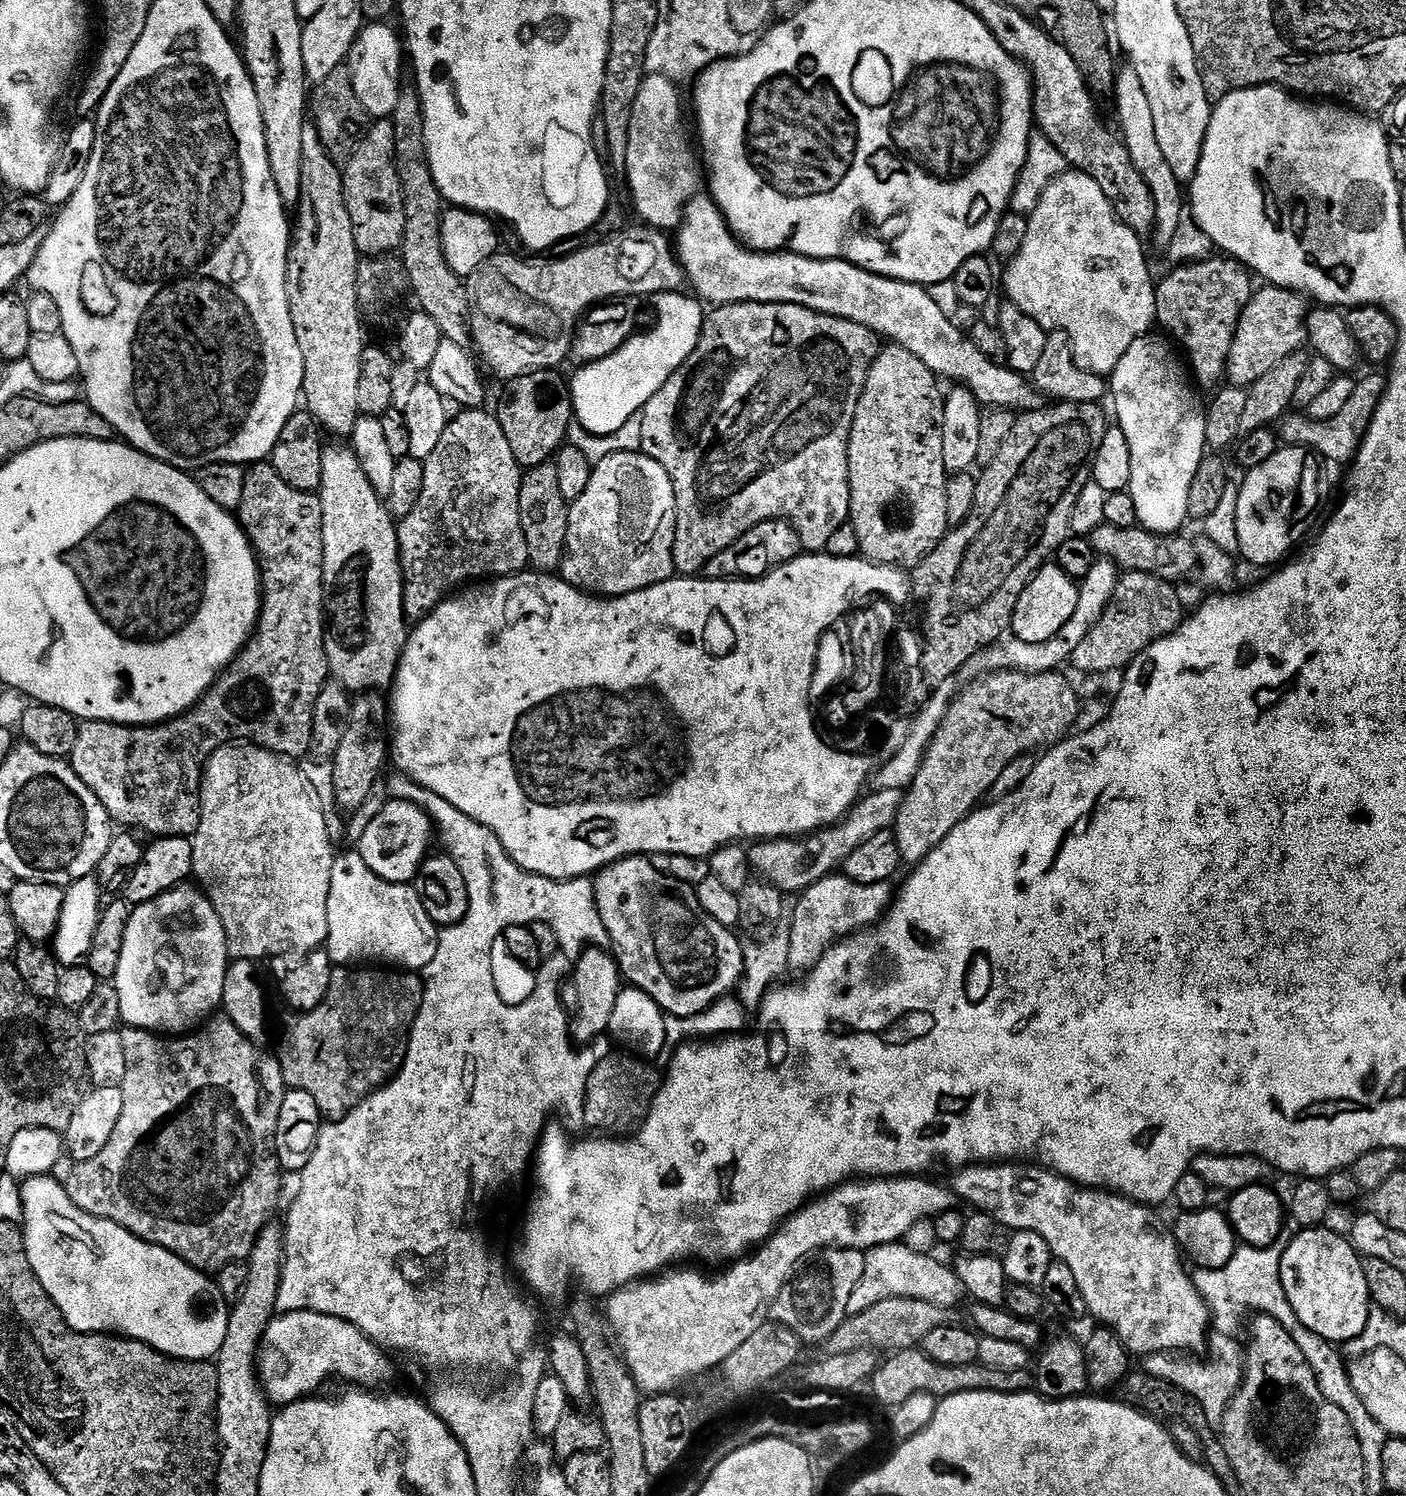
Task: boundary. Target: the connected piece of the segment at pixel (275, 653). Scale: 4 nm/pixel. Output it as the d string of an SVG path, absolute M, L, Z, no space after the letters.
M314 562L286 564L280 574L282 576L269 575L262 580L256 631L193 708L163 724L133 726L86 720L77 727L70 757L74 774L94 790L98 802L102 802L117 825L141 828L152 838L191 837L200 821L199 795L204 766L219 748L233 742L251 742L261 748L279 750L288 758L303 757L308 752L314 706L318 694L330 680L324 649L324 566L314 566Z

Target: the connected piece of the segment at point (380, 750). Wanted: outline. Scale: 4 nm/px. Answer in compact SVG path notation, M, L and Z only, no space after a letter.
M379 691L362 692L353 699L350 726L346 726L346 735L330 761L337 809L348 814L362 806L370 790L378 787L379 780L376 779L384 768L384 759L387 761L390 756L390 704L380 696L383 695Z

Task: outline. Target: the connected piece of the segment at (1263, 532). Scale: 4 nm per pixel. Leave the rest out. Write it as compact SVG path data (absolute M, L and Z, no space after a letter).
M1280 446L1277 447L1274 458L1269 458L1267 462L1262 462L1262 466L1257 468L1247 469L1246 475L1248 476L1244 480L1244 485L1240 488L1240 493L1236 496L1236 521L1234 521L1234 527L1236 529L1236 537L1238 538L1238 552L1239 555L1244 555L1246 559L1252 564L1257 564L1258 567L1264 568L1267 564L1279 565L1281 561L1289 555L1288 551L1303 538L1308 532L1308 523L1312 520L1312 515L1320 508L1320 464L1315 452L1303 447L1303 446Z

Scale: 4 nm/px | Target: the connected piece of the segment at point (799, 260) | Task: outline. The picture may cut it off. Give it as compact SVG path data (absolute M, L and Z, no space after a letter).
M697 194L684 207L684 215L674 232L674 251L684 268L687 283L696 290L695 295L709 305L737 304L738 302L758 302L759 304L801 304L815 312L846 318L858 322L875 332L881 338L895 342L901 348L910 350L937 377L951 382L959 382L967 388L976 403L989 409L1009 409L1033 412L1041 407L1042 396L1027 375L1014 371L1007 366L996 365L982 354L967 335L964 336L952 325L953 317L938 310L934 298L930 298L927 287L919 284L907 284L904 280L891 280L888 276L879 276L851 264L845 260L815 260L809 256L799 256L797 252L753 252L740 243L736 235L728 229L722 210L712 200L711 195Z

